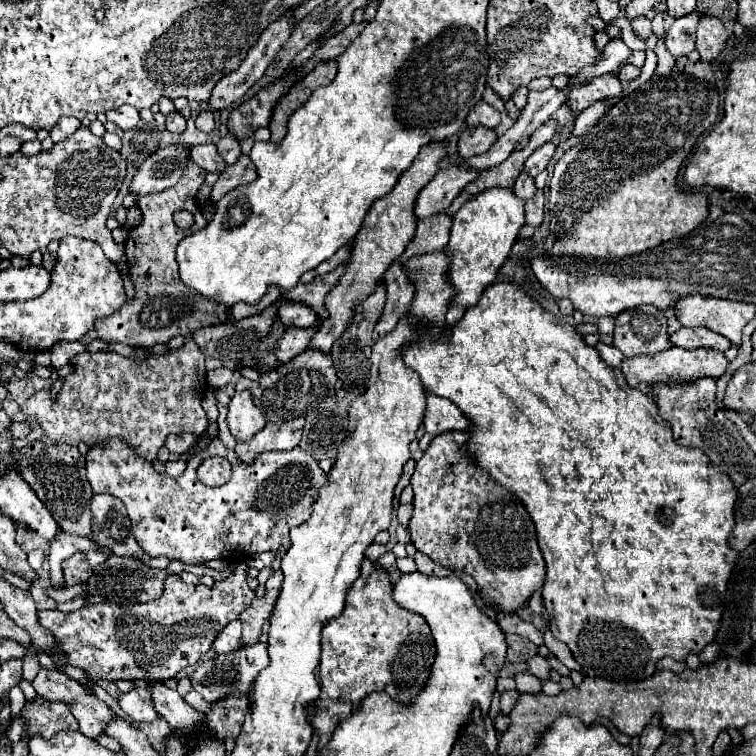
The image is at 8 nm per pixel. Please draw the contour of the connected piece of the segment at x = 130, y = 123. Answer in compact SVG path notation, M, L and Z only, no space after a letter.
M125 104L125 106L119 106L115 110L109 110L107 112L107 120L113 122L113 124L117 124L123 130L129 130L129 128L135 128L137 126L139 112L137 112L137 108Z

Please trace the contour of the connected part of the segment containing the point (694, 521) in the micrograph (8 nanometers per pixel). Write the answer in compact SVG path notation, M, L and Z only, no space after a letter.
M445 248L433 254L413 256L413 260L403 262L407 278L415 286L415 296L407 308L407 316L413 328L427 326L425 328L427 338L421 338L417 342L407 342L399 350L399 354L405 366L421 376L421 382L427 392L451 400L467 416L467 420L471 422L467 452L473 456L475 466L485 470L499 486L505 486L513 496L521 498L523 506L529 510L529 516L537 530L537 542L547 564L547 578L541 592L543 592L543 604L549 616L553 616L553 620L549 622L551 632L557 632L553 636L571 648L573 658L579 664L587 666L585 676L599 676L613 682L643 680L655 672L655 664L665 656L671 656L675 660L685 660L689 652L699 654L715 638L715 632L719 628L719 618L723 612L721 594L727 590L727 582L737 560L737 554L733 554L733 550L727 546L727 538L735 522L733 506L737 490L733 482L729 480L729 476L721 474L717 466L709 462L707 454L701 448L689 448L677 444L673 440L669 424L661 418L655 400L629 388L625 376L619 370L613 370L607 362L603 362L593 346L585 344L585 334L577 332L577 328L567 324L561 316L543 310L543 306L535 298L531 298L525 290L521 290L513 282L489 284L483 290L479 302L475 306L469 306L463 318L455 326L447 328L445 314L455 296L453 284L447 282L449 266L451 258Z

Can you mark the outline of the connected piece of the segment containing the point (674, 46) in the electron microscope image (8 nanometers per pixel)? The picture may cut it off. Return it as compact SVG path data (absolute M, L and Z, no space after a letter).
M695 10L693 14L675 18L675 22L671 24L669 32L665 34L667 50L669 50L675 58L679 58L679 56L689 54L689 52L695 50L693 42L695 42L695 30L697 30L699 16L701 16L701 14Z

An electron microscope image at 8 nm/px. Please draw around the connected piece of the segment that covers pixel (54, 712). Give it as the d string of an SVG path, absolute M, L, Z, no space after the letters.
M37 698L31 704L25 704L21 714L25 716L27 734L41 734L43 738L51 738L61 730L79 730L77 720L69 712L69 708L61 702L49 702Z

